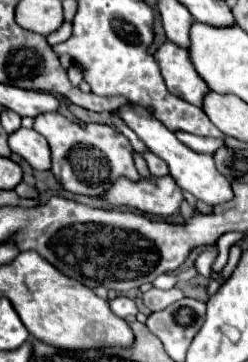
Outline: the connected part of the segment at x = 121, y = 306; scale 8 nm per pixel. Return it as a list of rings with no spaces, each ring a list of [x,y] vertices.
[[[116,297],[116,299],[112,299],[112,301],[110,301],[110,307],[112,307],[112,311],[114,311],[118,317],[122,317],[122,319],[132,319],[132,317],[136,317],[136,313],[138,313],[136,303],[134,303],[132,299],[126,299],[126,297]]]

